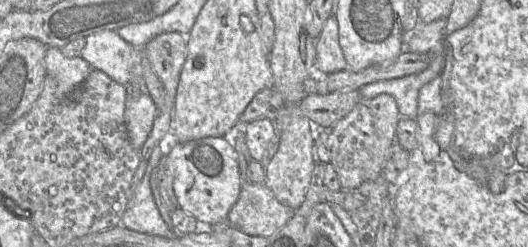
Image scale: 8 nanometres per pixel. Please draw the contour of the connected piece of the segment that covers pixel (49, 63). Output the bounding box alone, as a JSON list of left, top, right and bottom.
[45,47,92,93]

